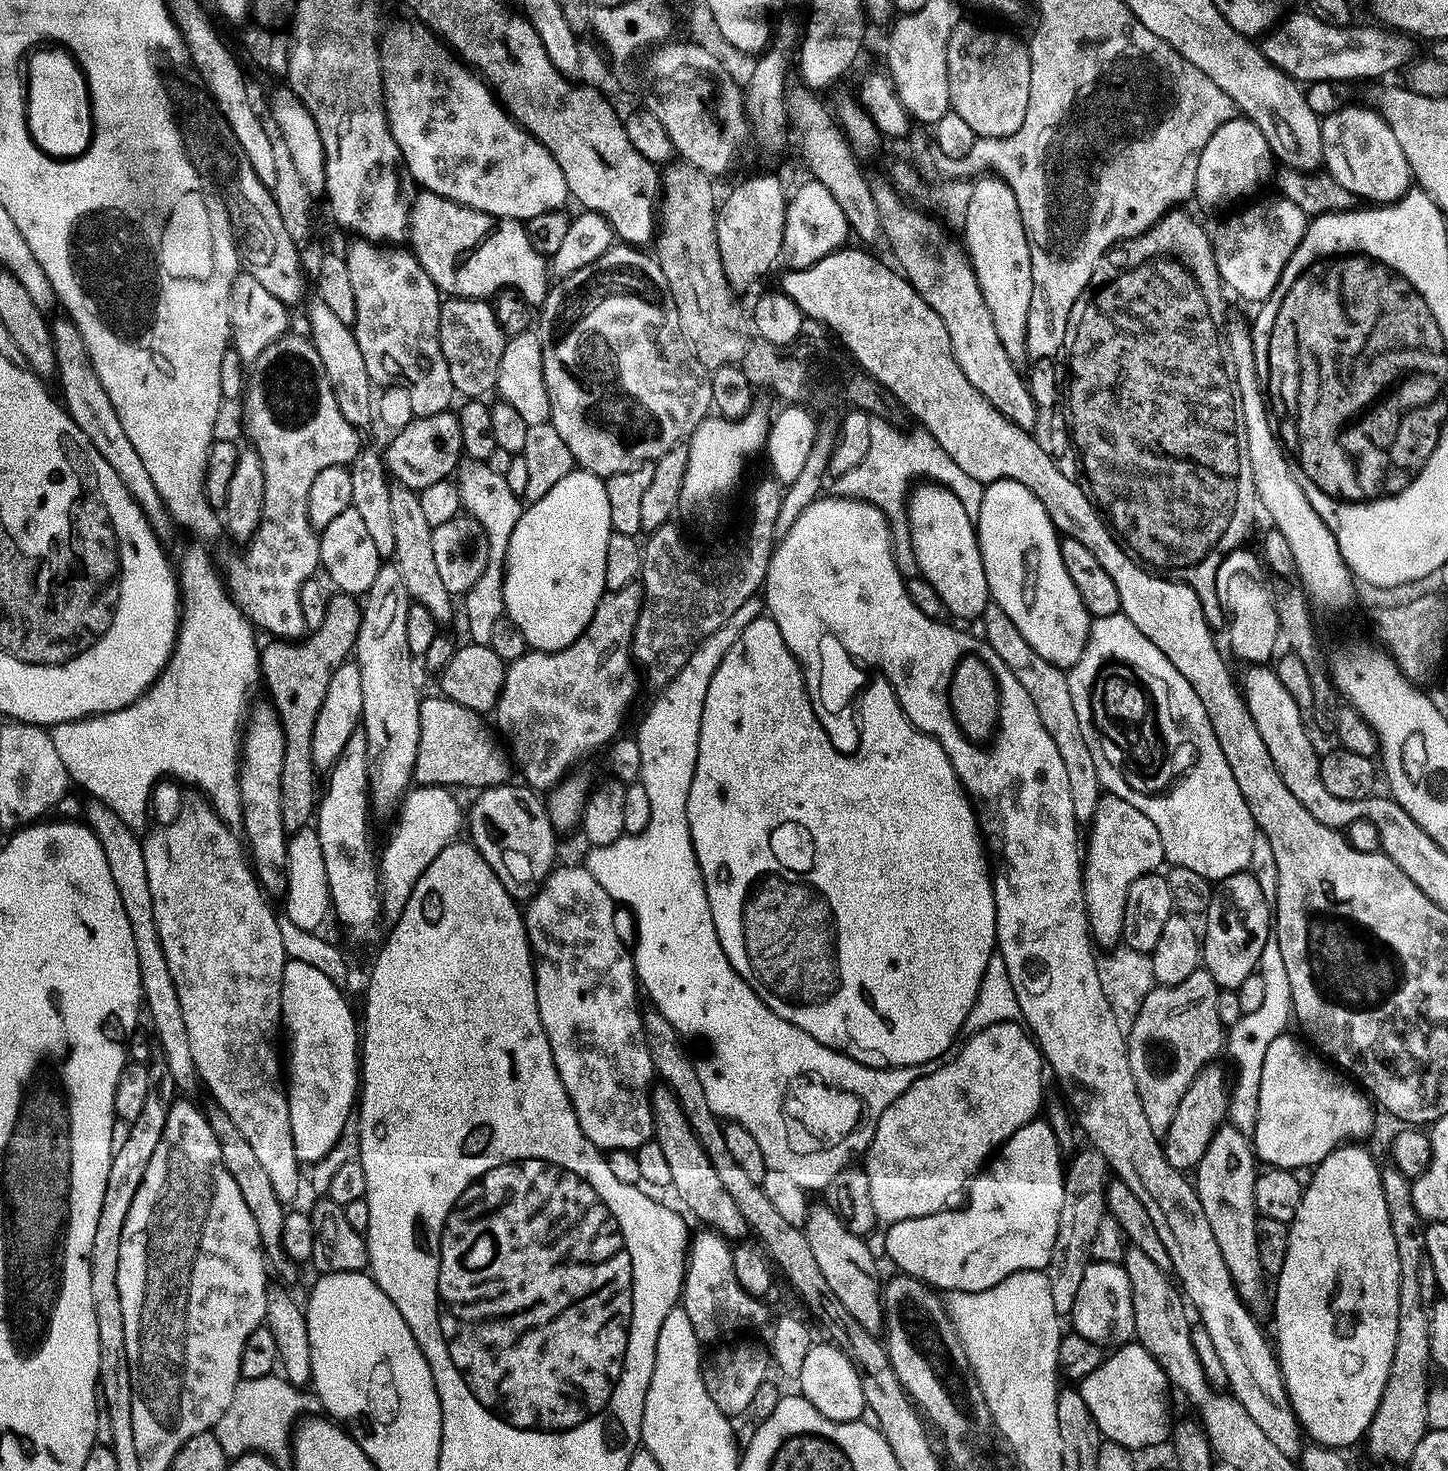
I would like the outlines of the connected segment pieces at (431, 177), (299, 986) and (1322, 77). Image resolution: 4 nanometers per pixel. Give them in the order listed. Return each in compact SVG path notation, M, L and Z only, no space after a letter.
M416 22L411 23L396 24L389 32L387 29L380 36L380 65L384 67L384 105L388 111L390 130L394 134L394 142L398 142L400 158L407 175L411 179L413 176L421 184L419 187L423 191L433 192L450 202L458 202L467 208L485 212L488 216L493 216L495 220L527 222L542 218L551 212L561 211L565 207L564 203L569 203L570 193L566 182L566 174L562 174L562 166L558 166L558 162L554 162L550 150L546 150L546 146L542 146L542 142L535 140L521 124L516 123L508 115L508 111L504 109L504 105L500 103L496 93L488 87L487 83L469 65L457 59L427 28Z
M289 959L282 978L282 1010L284 1011L282 1028L286 1033L286 1091L288 1093L288 1105L290 1106L290 1126L294 1129L294 1150L298 1150L298 1158L301 1165L304 1166L314 1166L318 1162L322 1162L326 1158L326 1154L330 1154L330 1150L334 1150L338 1138L342 1138L346 1126L353 1119L358 1108L358 1093L362 1087L362 1028L358 1023L357 1013L356 1016L352 1013L352 1008L348 1005L348 1000L344 997L344 993L346 992L343 987L330 982L314 966L308 966L305 962Z
M1307 14L1291 16L1289 15L1283 23L1263 37L1264 56L1271 64L1278 66L1278 70L1282 70L1291 80L1301 85L1335 85L1337 83L1336 36L1338 36L1338 29L1334 26L1326 26L1326 22L1318 22L1318 18Z

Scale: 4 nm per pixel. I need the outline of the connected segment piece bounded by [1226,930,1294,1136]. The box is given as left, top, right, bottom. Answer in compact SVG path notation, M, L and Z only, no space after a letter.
M1275 930L1267 939L1258 974L1265 979L1265 1003L1257 1013L1244 1016L1239 1023L1233 1025L1226 1042L1227 1053L1236 1064L1238 1072L1229 1097L1229 1121L1234 1128L1247 1136L1255 1133L1257 1119L1260 1116L1263 1067L1267 1051L1278 1038L1289 1031L1288 1024L1291 1025L1294 1016L1290 974L1287 973L1286 962L1283 961L1282 948Z

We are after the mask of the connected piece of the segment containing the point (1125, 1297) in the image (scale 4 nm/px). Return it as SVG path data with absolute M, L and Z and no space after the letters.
M1092 1262L1079 1288L1078 1300L1070 1315L1075 1335L1101 1346L1123 1346L1135 1341L1134 1298L1130 1278L1124 1264L1097 1264Z

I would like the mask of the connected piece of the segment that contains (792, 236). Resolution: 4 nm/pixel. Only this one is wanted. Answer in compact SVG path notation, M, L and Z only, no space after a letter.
M809 179L796 193L791 193L788 201L785 224L785 242L782 255L783 263L794 272L801 272L810 266L818 266L822 258L830 258L830 254L840 251L850 240L850 229L846 222L846 214L842 214L842 206L834 202L830 190L817 180Z

